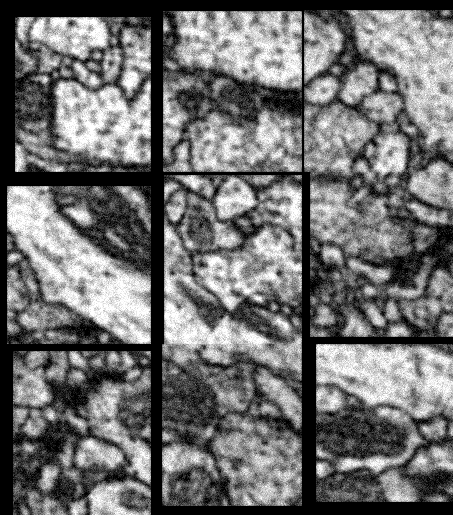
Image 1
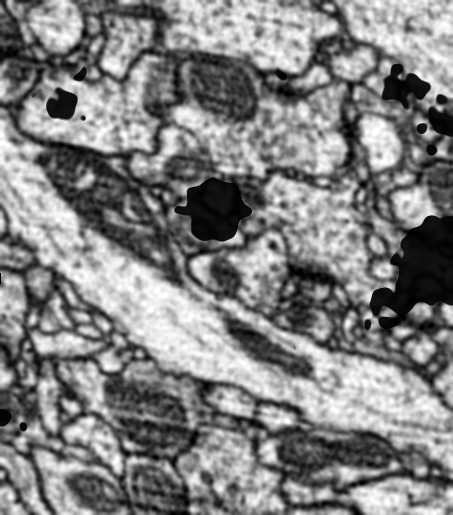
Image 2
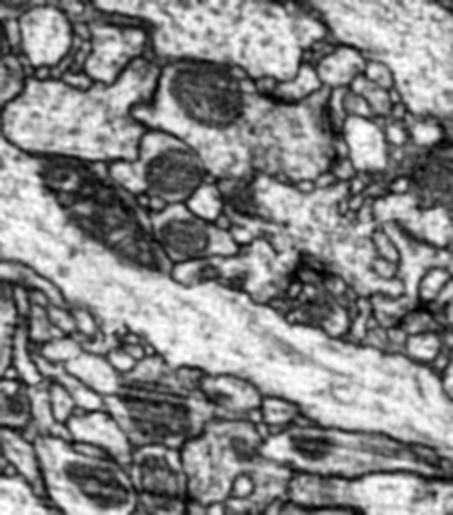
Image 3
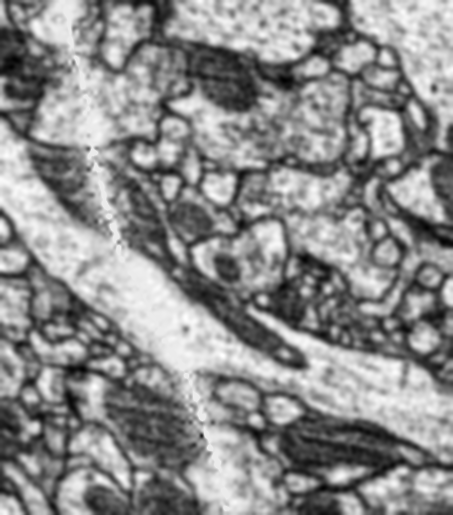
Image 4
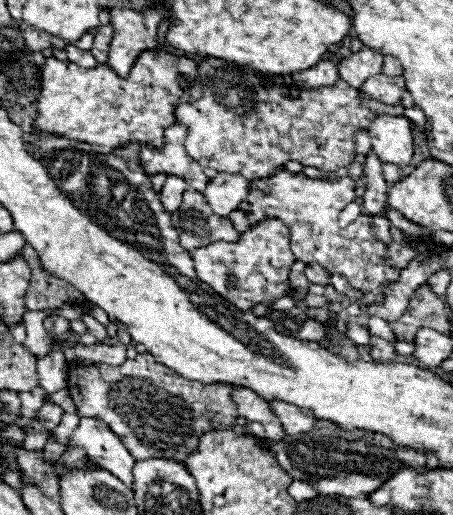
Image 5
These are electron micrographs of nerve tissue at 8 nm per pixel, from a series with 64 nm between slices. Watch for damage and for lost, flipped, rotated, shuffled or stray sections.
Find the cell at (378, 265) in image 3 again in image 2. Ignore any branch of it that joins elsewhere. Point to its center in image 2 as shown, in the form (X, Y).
(382, 269)

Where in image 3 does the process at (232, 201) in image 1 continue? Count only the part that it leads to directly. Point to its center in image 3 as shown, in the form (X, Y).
(207, 204)

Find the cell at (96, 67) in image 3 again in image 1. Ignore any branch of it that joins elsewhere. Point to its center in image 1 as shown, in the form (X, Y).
(145, 49)

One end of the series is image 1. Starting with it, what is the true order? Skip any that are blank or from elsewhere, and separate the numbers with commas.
1, 5, 4, 2, 3

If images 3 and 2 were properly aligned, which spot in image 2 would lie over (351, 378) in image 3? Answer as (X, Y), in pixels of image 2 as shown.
(341, 383)

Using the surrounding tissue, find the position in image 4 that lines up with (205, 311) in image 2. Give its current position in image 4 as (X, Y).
(202, 302)

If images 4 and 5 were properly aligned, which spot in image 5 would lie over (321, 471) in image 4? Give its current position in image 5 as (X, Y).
(324, 480)

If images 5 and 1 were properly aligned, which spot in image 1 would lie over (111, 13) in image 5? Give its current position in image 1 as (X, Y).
(118, 37)

